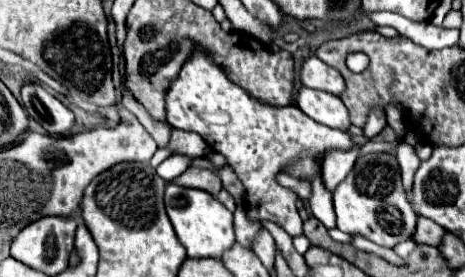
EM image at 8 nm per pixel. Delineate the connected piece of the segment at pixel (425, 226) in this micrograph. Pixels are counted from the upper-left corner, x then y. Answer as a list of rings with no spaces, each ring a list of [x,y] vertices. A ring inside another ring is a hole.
[[[418,217],[416,231],[414,231],[414,235],[412,235],[410,239],[412,239],[414,243],[426,243],[426,245],[436,247],[436,245],[440,243],[440,239],[442,239],[444,233],[446,233],[446,231],[444,231],[440,225],[436,225],[434,221],[424,219],[424,217]]]

